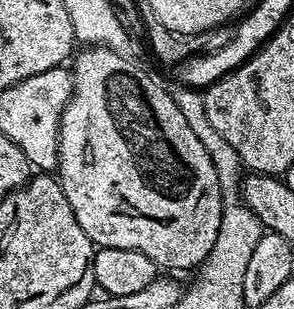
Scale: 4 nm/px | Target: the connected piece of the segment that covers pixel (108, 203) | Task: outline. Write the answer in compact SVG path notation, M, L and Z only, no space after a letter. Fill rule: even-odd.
M85 47L77 58L74 56L73 73L71 69L71 92L65 108L61 112L61 122L57 131L56 176L62 191L75 211L79 227L93 241L94 246L110 249L134 249L147 259L151 259L162 270L196 270L207 259L217 238L221 222L221 184L219 175L211 163L211 155L199 143L199 135L189 132L189 173L187 185L181 193L153 195L151 189L143 187L143 179L129 179L129 167L123 167L123 141L121 141L121 65L123 75L139 75L138 62L134 62L124 52L106 47Z

